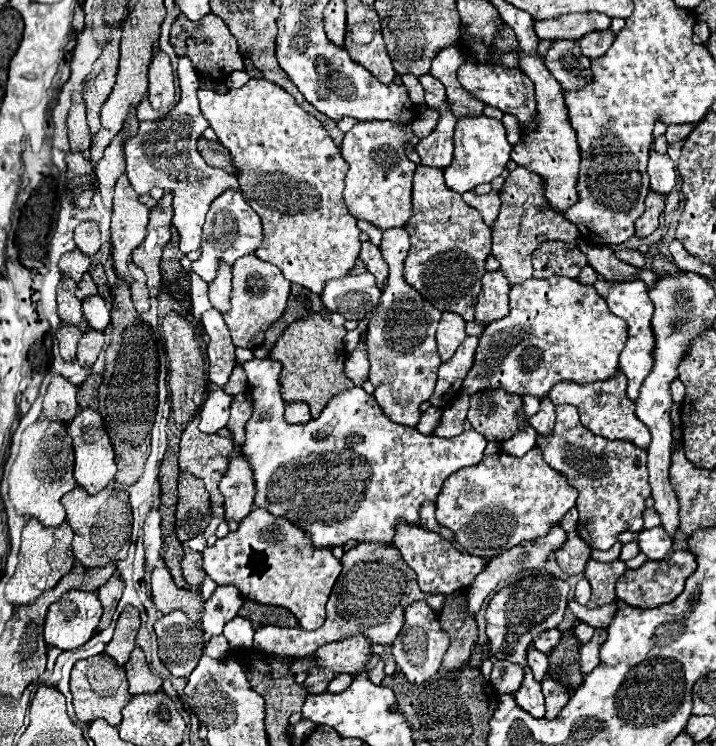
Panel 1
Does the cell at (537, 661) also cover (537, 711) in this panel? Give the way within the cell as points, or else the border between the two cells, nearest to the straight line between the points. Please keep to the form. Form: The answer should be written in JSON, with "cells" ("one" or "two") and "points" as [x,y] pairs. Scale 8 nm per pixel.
{"cells":"two","points":[[526,668],[531,669],[532,674],[536,679],[536,682],[541,683]]}

